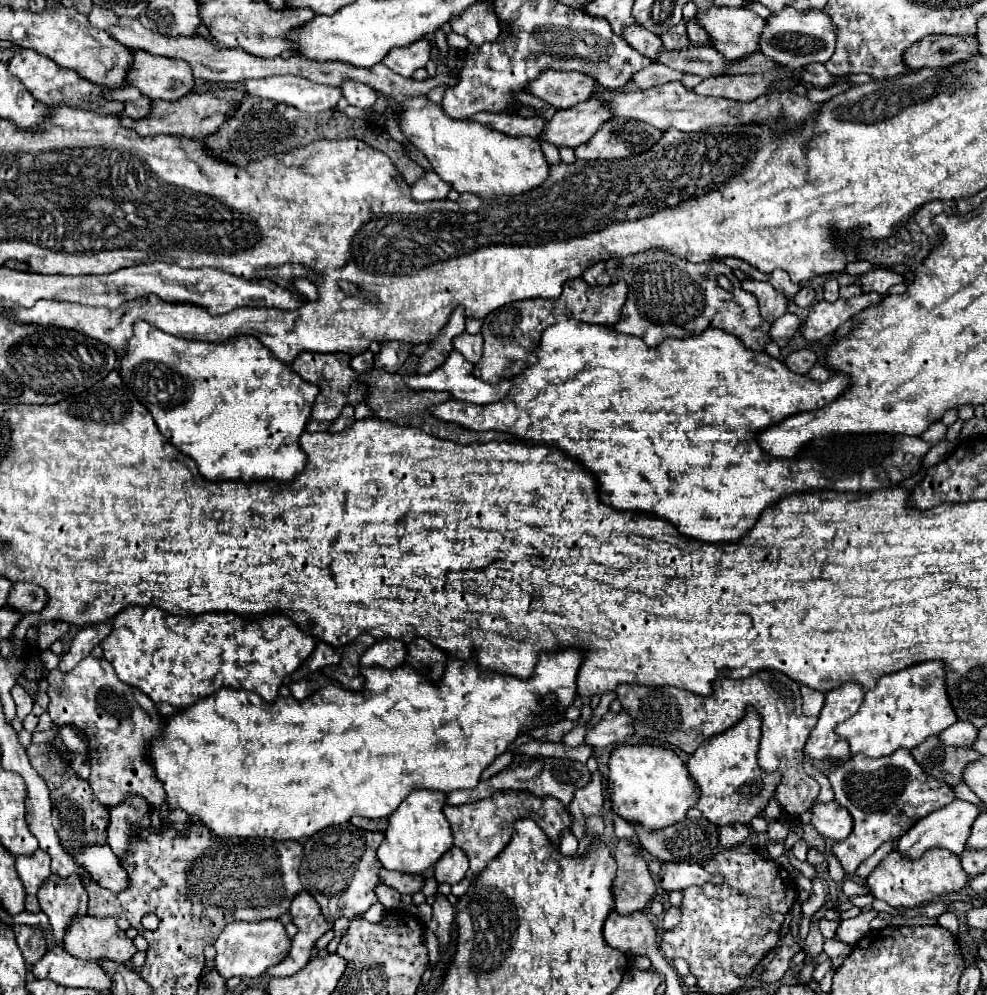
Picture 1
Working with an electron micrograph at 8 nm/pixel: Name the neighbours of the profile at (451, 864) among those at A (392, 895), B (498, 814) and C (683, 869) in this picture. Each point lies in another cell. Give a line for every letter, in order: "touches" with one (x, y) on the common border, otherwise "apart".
A: apart
B: touches (466, 856)
C: apart

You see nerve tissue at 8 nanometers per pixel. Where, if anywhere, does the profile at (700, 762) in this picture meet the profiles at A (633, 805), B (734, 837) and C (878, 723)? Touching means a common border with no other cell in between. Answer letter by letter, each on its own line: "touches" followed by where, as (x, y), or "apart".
A: touches (694, 781)
B: touches (733, 823)
C: apart

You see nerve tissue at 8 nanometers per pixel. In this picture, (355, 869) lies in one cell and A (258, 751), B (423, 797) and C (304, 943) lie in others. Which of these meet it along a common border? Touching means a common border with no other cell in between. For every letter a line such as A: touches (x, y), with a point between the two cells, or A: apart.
A: touches (324, 828)
B: touches (376, 852)
C: touches (319, 906)

